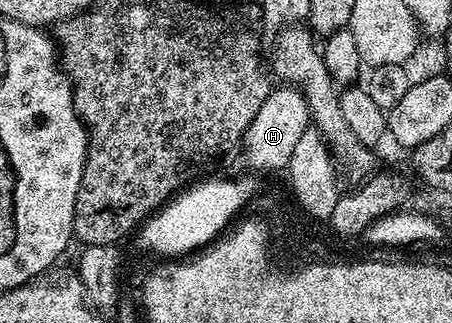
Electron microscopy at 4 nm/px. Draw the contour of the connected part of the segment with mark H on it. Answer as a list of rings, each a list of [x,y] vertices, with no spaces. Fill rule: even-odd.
[[[282,84],[277,87],[262,103],[258,110],[253,111],[254,119],[248,124],[246,135],[240,143],[240,154],[246,157],[249,168],[254,172],[260,170],[282,170],[289,167],[292,160],[292,151],[300,136],[304,136],[306,130],[311,129],[310,109],[304,100],[301,90],[289,85]]]

